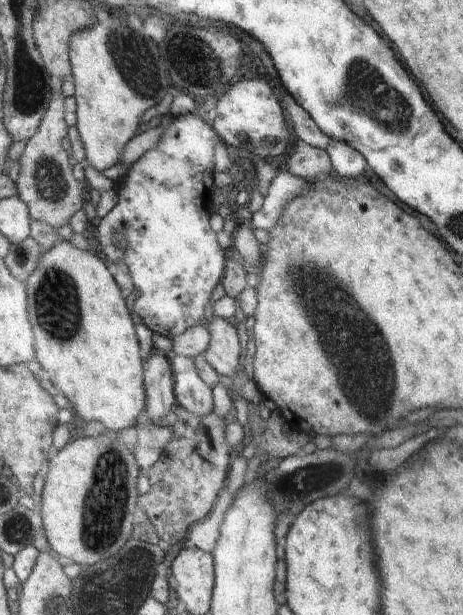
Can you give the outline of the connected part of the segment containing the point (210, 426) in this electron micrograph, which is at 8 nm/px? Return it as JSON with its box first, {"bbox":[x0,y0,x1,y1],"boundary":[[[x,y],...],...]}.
{"bbox":[139,405,231,545],"boundary":[[[178,405],[176,407],[173,436],[165,446],[163,456],[145,472],[151,489],[139,496],[139,506],[143,506],[142,519],[155,526],[159,540],[171,545],[184,540],[187,528],[210,514],[231,463],[229,446],[225,442],[225,419],[219,418],[215,412],[195,416]]]}

